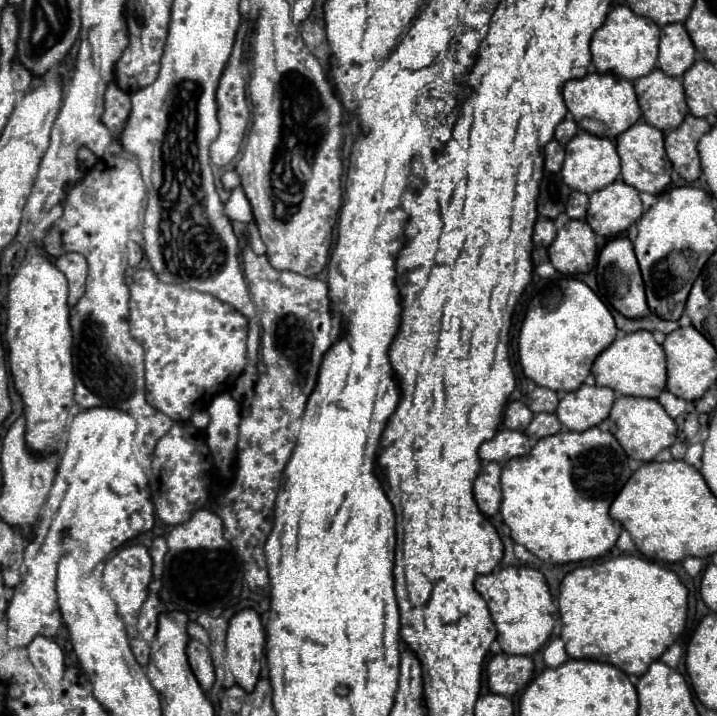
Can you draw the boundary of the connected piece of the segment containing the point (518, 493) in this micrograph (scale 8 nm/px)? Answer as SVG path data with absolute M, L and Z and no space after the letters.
M598 426L584 432L562 430L560 434L542 438L528 456L512 458L502 466L500 514L510 528L512 540L526 546L544 562L562 565L597 560L612 549L622 532L622 524L612 520L608 510L628 478L628 456L610 432L602 432Z

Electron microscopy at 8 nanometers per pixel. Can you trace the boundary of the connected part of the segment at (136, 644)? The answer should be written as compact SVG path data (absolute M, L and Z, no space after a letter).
M132 638L130 640L130 646L132 646L132 652L134 652L138 664L140 666L146 666L148 664L148 658L150 658L150 646L148 646L148 642L144 642L140 638Z

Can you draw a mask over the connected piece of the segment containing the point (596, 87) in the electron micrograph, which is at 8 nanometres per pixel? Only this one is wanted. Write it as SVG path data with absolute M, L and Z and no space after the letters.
M594 72L584 78L578 78L578 80L568 80L564 84L562 96L564 96L564 102L570 110L570 114L574 116L578 128L586 130L590 134L596 134L596 136L614 140L618 134L622 134L632 124L636 124L642 116L632 82L628 82L624 78L616 78L614 74Z

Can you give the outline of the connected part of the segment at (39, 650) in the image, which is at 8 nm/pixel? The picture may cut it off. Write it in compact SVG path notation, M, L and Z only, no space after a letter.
M36 636L28 644L28 658L50 688L56 688L64 676L64 654L52 638Z

